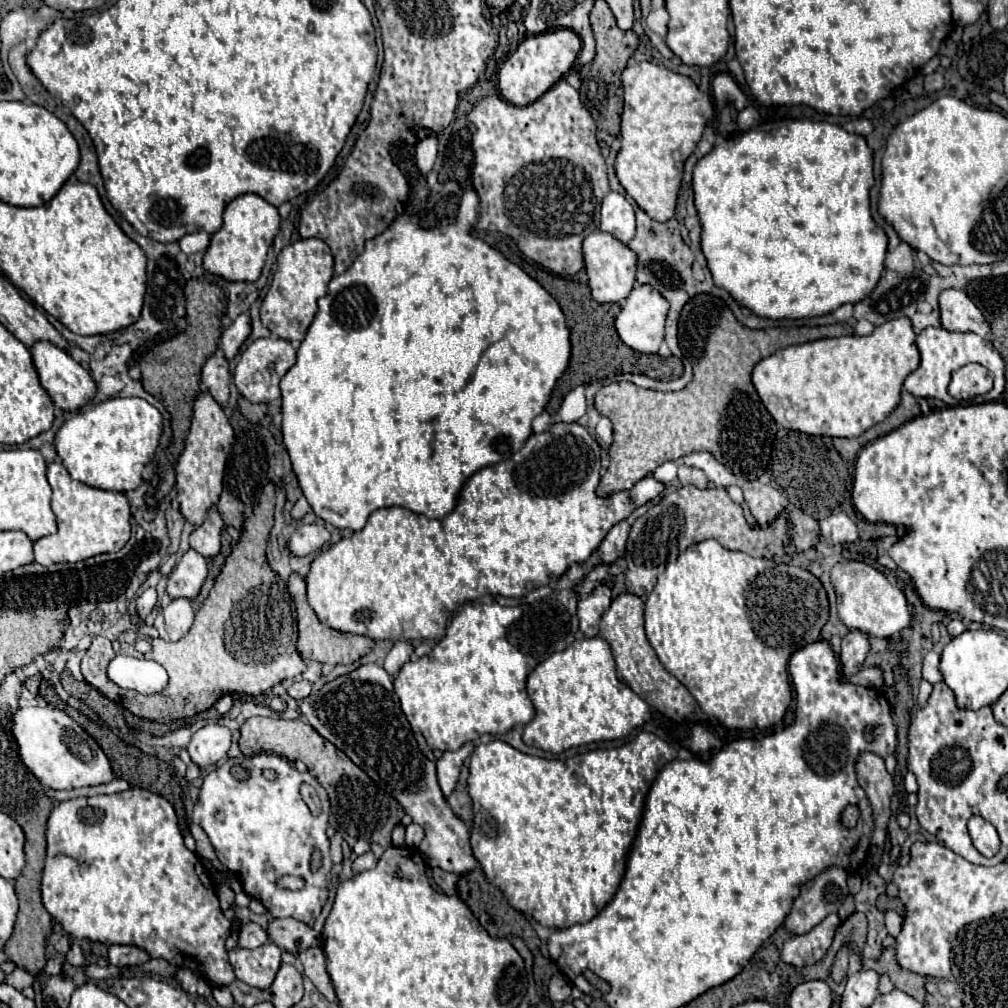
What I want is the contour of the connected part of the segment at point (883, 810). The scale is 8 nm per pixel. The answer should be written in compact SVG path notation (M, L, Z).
M866 751L858 757L856 773L862 789L866 791L872 809L874 809L874 835L872 843L882 847L888 835L888 819L890 819L890 797L894 793L894 781L884 767L884 759Z

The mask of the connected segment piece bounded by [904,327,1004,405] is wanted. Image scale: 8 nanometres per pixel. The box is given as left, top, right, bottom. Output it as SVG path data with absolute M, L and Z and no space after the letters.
M928 327L916 337L916 345L918 345L918 351L922 357L920 367L916 371L912 371L904 381L904 389L908 393L912 393L914 397L932 397L932 399L944 401L946 405L958 405L958 401L948 395L950 371L960 369L962 365L968 365L968 363L980 363L994 375L994 389L984 396L978 396L977 403L996 401L1002 395L1002 391L1004 391L1004 361L988 339L982 339L976 333L952 333L942 327Z

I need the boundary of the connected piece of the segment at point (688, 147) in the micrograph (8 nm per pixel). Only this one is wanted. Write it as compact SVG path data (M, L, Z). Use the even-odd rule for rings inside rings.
M650 61L628 65L622 73L622 87L622 149L616 157L616 175L626 193L652 219L664 223L674 215L684 163L696 151L714 105L710 95L702 93L690 77Z

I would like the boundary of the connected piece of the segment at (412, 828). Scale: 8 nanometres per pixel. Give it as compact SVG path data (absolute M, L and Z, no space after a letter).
M416 823L408 825L408 827L406 827L404 839L406 847L417 848L422 842L422 839L424 839L424 831L422 831L422 827L418 827Z

